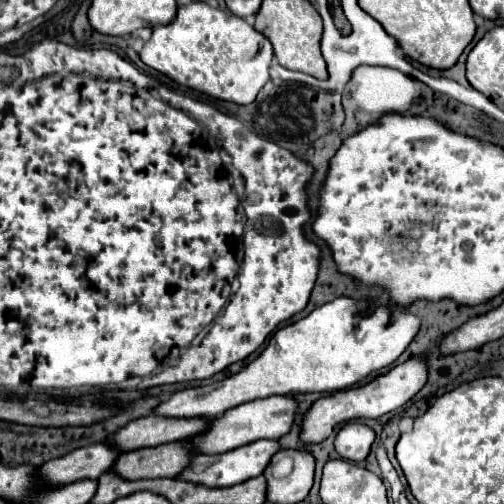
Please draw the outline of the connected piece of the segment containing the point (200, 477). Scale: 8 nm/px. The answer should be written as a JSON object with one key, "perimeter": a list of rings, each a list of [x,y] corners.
{"perimeter":[[[257,440],[251,442],[247,446],[235,448],[231,452],[225,454],[211,454],[211,456],[195,456],[193,462],[187,466],[187,470],[183,470],[179,474],[181,480],[187,482],[195,482],[195,484],[205,484],[209,488],[225,488],[225,486],[235,486],[247,478],[255,478],[259,474],[263,474],[263,470],[267,468],[267,464],[271,462],[271,456],[281,450],[279,440]]]}

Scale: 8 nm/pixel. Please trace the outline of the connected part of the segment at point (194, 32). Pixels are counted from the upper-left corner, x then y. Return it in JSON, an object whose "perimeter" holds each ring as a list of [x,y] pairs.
{"perimeter":[[[191,2],[177,10],[173,22],[153,30],[153,36],[145,42],[139,56],[147,66],[181,86],[193,88],[211,98],[251,104],[269,80],[273,48],[271,42],[243,18],[228,10],[211,8],[205,2]]]}

